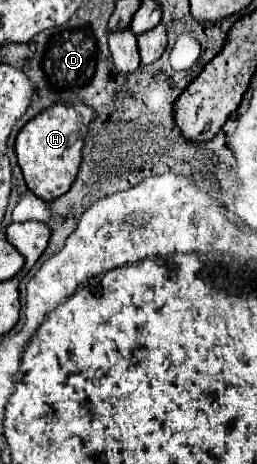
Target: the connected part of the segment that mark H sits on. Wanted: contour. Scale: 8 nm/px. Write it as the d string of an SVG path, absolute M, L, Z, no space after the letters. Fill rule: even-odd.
M56 103L30 119L16 137L16 155L22 167L26 185L44 201L54 201L64 195L80 169L82 147L88 125L94 121L94 109L86 103Z

